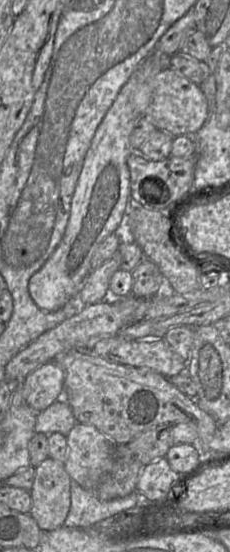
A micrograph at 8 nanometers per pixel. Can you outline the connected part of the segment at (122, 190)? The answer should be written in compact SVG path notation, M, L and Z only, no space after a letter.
M155 50L133 72L98 126L84 158L83 167L71 201L69 221L62 241L28 283L29 293L40 309L45 311L59 310L79 293L93 270L92 258L97 247L108 236L114 234L125 221L130 201L130 174L127 159L133 152L130 136L136 119L145 115L157 130L165 131L173 137L194 135L207 121L209 105L203 91L199 85L173 70L170 64L171 56Z

